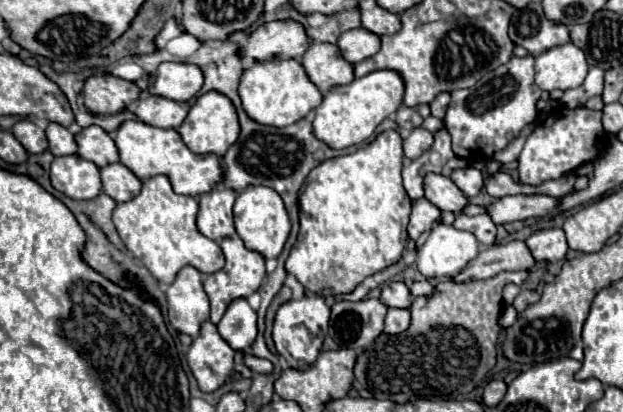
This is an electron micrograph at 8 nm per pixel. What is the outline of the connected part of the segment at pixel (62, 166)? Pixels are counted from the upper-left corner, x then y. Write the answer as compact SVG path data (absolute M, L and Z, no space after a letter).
M80 155L56 157L50 171L52 187L70 199L94 199L102 191L100 169Z

